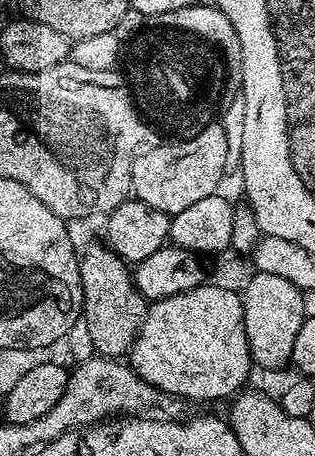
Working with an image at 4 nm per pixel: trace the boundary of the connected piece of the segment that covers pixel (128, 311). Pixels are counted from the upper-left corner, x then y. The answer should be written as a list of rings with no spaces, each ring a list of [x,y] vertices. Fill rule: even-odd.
[[[106,244],[91,245],[82,250],[79,257],[79,274],[83,288],[82,328],[87,328],[87,337],[100,357],[122,358],[130,354],[135,336],[147,317],[148,301],[135,286],[133,269],[121,260]],[[123,353],[123,354],[122,354]]]

